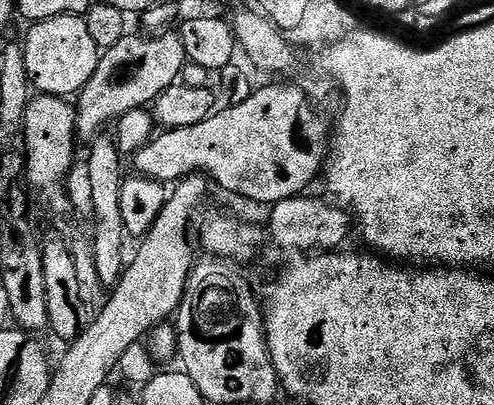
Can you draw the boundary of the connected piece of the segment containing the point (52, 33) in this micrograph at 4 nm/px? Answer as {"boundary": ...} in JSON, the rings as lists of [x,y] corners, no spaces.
{"boundary":[[[56,16],[38,20],[23,39],[29,83],[40,95],[76,97],[95,74],[99,50],[87,30],[84,16]]]}

